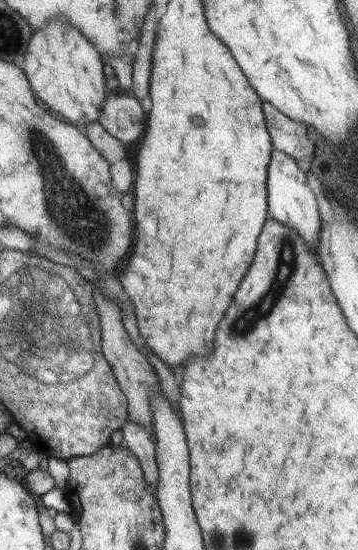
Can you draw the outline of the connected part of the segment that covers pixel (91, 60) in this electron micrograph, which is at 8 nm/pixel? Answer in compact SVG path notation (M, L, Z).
M60 20L48 22L40 32L32 34L28 43L22 70L38 100L48 105L48 110L64 116L77 127L97 122L104 100L109 95L109 86L102 74L104 63L99 52L80 36L78 30Z

